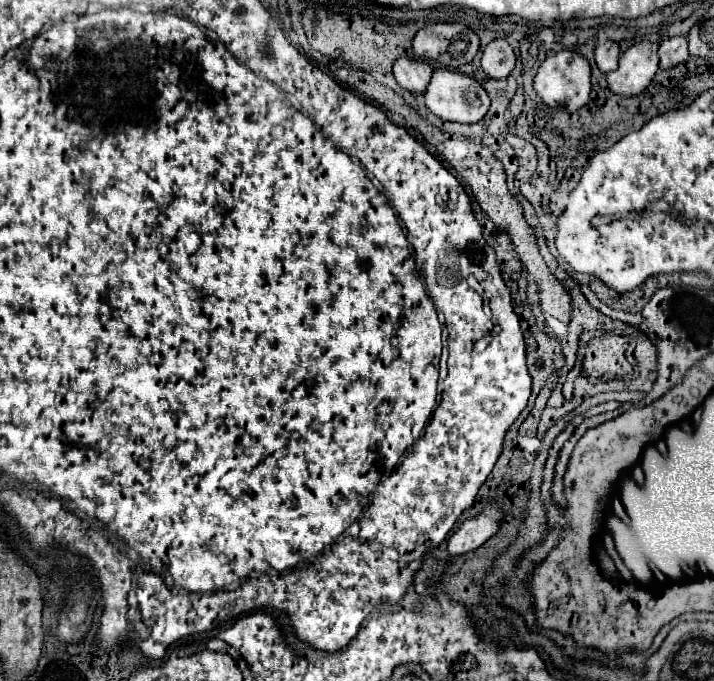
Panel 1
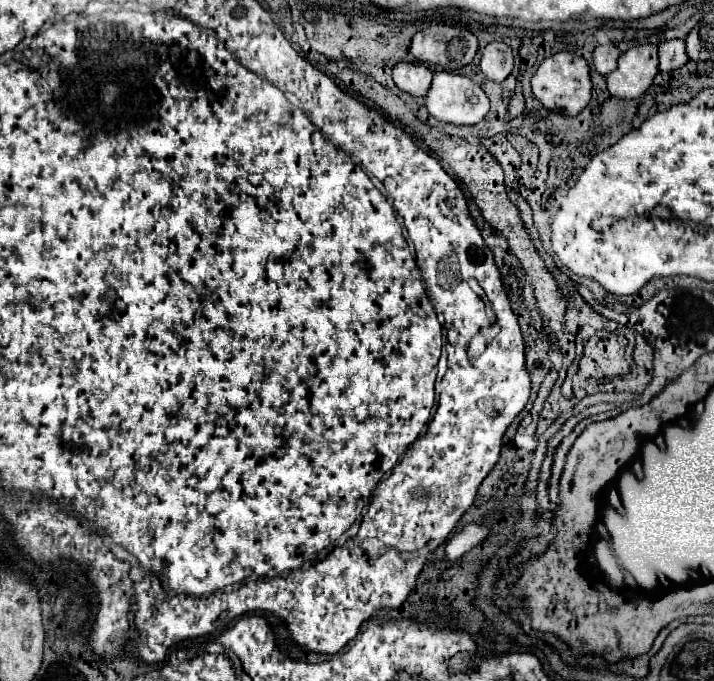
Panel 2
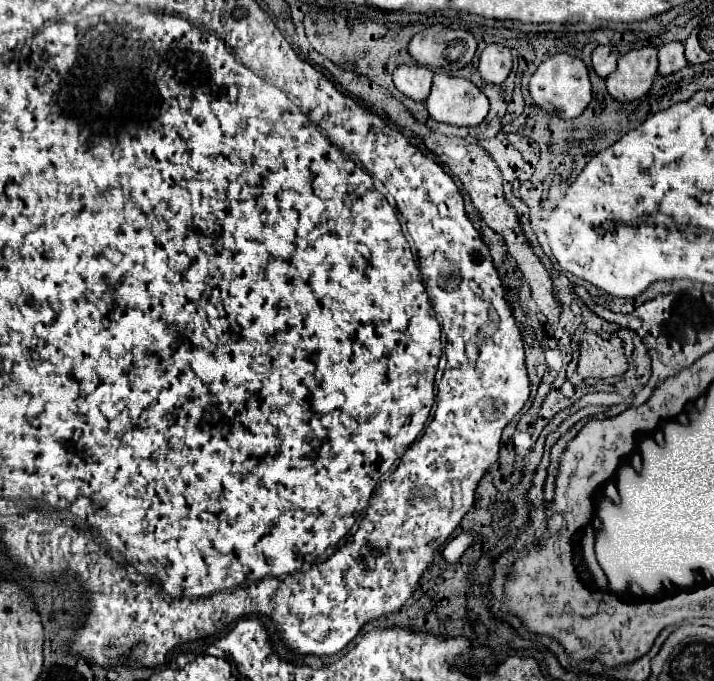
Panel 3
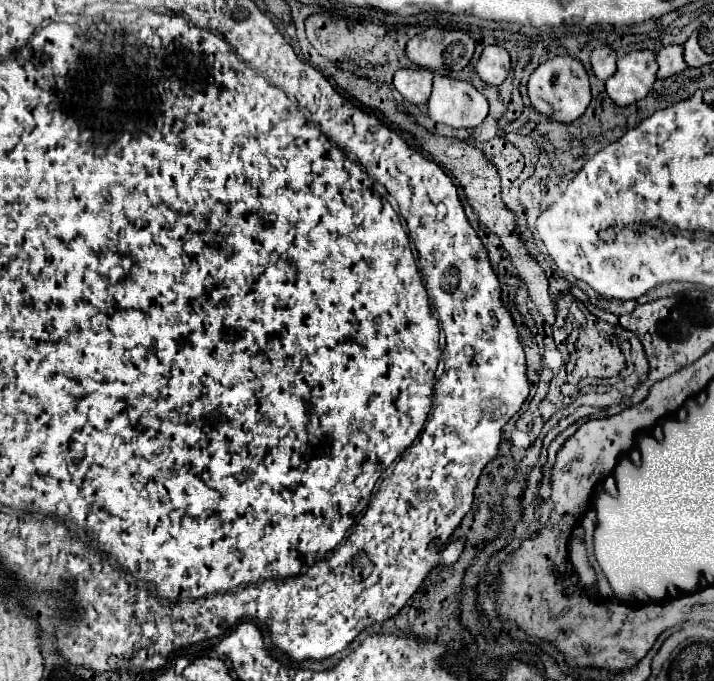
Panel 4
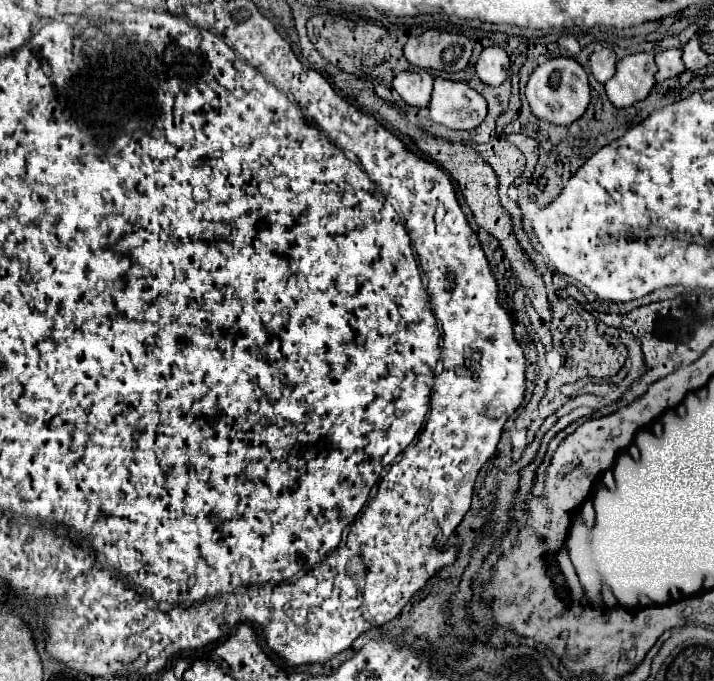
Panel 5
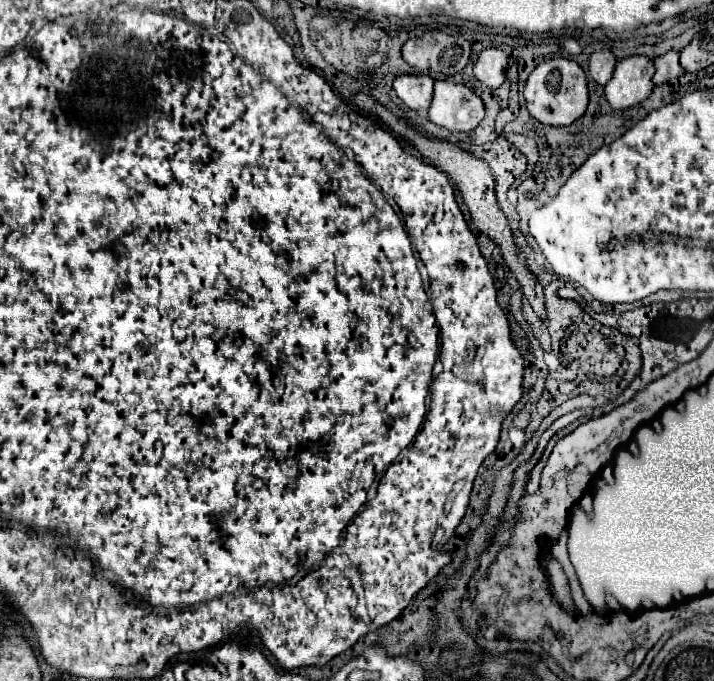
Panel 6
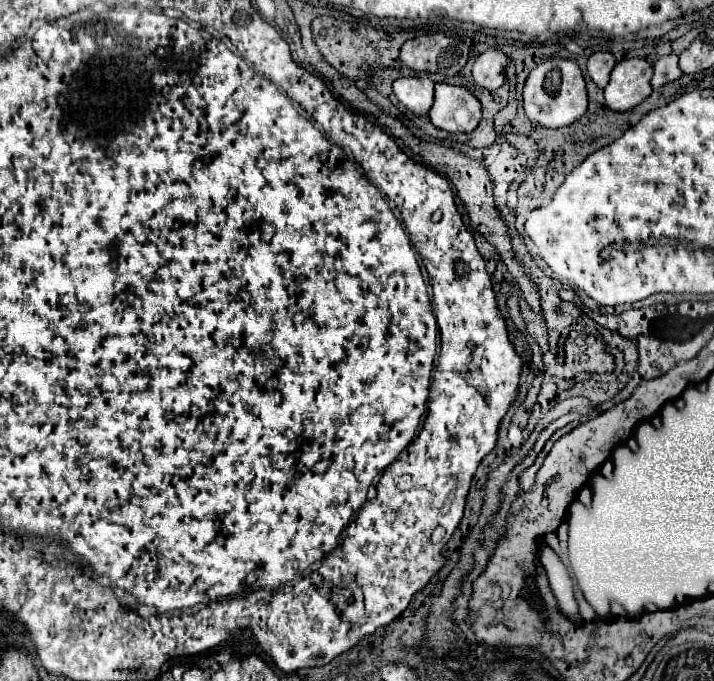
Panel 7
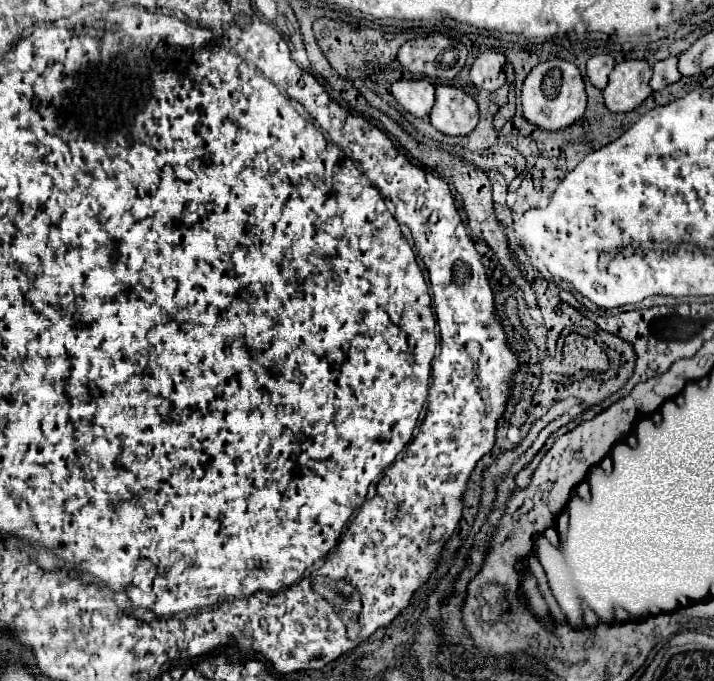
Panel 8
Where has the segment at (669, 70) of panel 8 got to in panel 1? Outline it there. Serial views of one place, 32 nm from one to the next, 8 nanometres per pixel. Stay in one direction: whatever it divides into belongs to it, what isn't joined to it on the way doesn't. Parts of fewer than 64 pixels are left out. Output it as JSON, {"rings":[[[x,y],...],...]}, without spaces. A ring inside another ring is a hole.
{"rings":[[[674,36],[660,42],[658,48],[660,66],[670,68],[672,64],[680,64],[680,60],[686,60],[688,54],[688,36]]]}

